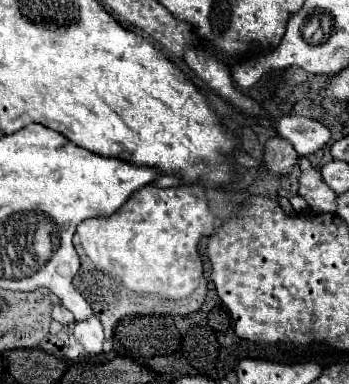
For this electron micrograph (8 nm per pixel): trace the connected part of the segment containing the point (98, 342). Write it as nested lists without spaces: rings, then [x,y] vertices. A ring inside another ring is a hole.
[[[91,317],[83,323],[75,323],[73,335],[85,347],[87,353],[101,353],[103,351],[105,337],[103,337],[103,327],[97,317]]]

